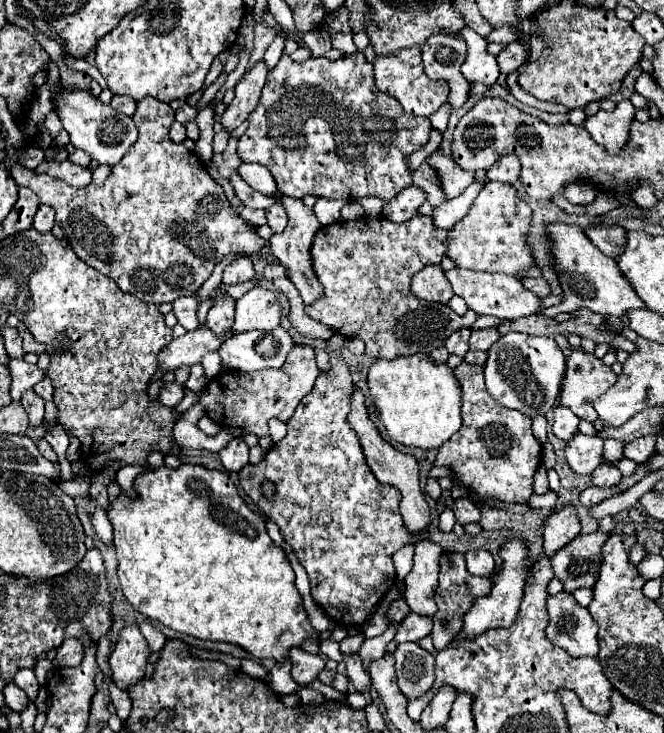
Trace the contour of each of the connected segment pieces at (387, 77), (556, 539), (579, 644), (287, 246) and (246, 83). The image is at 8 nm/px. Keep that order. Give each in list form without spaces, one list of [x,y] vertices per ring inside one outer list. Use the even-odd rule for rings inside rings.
[[[419,47],[397,49],[397,51],[387,53],[387,55],[377,55],[373,59],[373,67],[375,67],[375,85],[377,85],[377,89],[383,91],[383,93],[389,93],[391,97],[395,97],[401,103],[403,111],[409,113],[409,115],[429,117],[431,113],[435,113],[435,109],[439,109],[447,101],[449,87],[445,83],[433,81],[425,75]]]
[[[567,503],[553,511],[545,519],[543,527],[543,551],[545,555],[553,555],[559,547],[565,547],[573,537],[581,533],[581,523],[577,515],[577,507]]]
[[[571,593],[549,595],[547,609],[551,617],[547,637],[555,645],[563,647],[571,657],[593,657],[599,653],[599,625],[591,613],[573,599]]]
[[[283,197],[281,205],[285,207],[287,215],[289,215],[289,225],[283,233],[273,235],[269,245],[271,245],[271,255],[275,255],[281,265],[287,269],[287,277],[291,279],[291,283],[297,287],[303,305],[311,305],[313,301],[317,301],[323,295],[323,285],[319,283],[315,271],[313,271],[313,261],[311,261],[311,245],[313,245],[313,237],[317,233],[317,229],[321,227],[313,209],[305,207],[301,199],[293,199],[293,197]]]
[[[257,63],[251,71],[245,73],[245,77],[235,87],[235,99],[227,107],[227,111],[221,115],[221,125],[227,133],[233,133],[235,127],[239,127],[249,113],[255,109],[257,99],[261,97],[261,89],[265,85],[267,67],[265,63]]]

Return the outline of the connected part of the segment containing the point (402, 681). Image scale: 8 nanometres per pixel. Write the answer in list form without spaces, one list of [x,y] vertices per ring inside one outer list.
[[[415,643],[397,645],[395,669],[397,685],[407,699],[419,699],[425,695],[435,681],[435,659],[429,651]]]

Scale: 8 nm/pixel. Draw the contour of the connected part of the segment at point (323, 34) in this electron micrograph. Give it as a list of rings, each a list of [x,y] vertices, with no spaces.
[[[317,31],[317,33],[305,33],[305,37],[301,37],[305,41],[305,45],[311,49],[313,57],[323,57],[329,49],[331,49],[331,37],[327,31]]]

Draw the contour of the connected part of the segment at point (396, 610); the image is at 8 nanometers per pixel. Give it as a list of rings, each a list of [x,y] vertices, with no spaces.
[[[397,601],[397,603],[393,603],[391,609],[387,611],[387,617],[389,617],[391,621],[399,623],[399,621],[403,621],[403,619],[407,617],[407,613],[409,613],[409,605],[407,605],[405,601]]]

